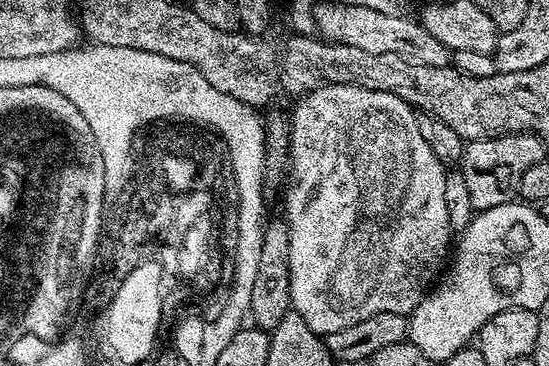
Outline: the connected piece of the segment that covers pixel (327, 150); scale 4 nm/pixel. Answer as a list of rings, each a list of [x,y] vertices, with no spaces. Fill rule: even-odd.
[[[332,82],[323,84],[310,91],[308,94],[301,95],[297,99],[298,102],[292,109],[292,117],[290,119],[290,152],[288,157],[289,169],[294,169],[294,183],[290,186],[290,191],[286,194],[286,211],[284,217],[288,224],[288,232],[290,239],[288,240],[288,256],[290,257],[290,305],[300,316],[304,316],[308,328],[312,328],[312,332],[320,335],[331,334],[332,332],[340,332],[340,328],[349,328],[352,324],[360,324],[360,320],[368,320],[372,316],[376,316],[376,312],[396,312],[397,314],[409,315],[410,311],[416,309],[420,304],[420,300],[435,285],[436,279],[439,277],[440,271],[447,265],[448,255],[452,250],[452,231],[450,221],[448,220],[448,207],[444,201],[444,180],[446,179],[447,167],[432,152],[432,148],[428,148],[424,136],[420,136],[420,128],[418,127],[418,114],[405,102],[396,96],[392,96],[388,92],[376,92],[372,88],[360,88],[352,84],[340,84]]]

